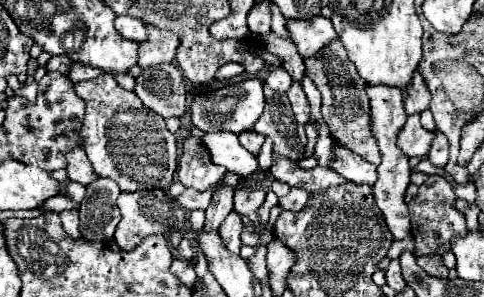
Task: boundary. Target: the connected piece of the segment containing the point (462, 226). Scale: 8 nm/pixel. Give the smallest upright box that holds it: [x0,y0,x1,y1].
[408,175,466,257]

